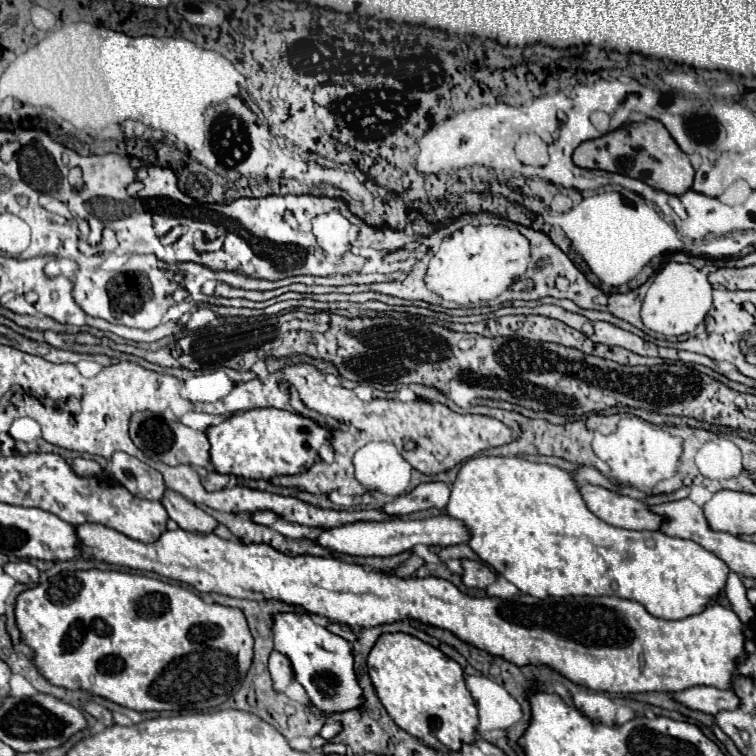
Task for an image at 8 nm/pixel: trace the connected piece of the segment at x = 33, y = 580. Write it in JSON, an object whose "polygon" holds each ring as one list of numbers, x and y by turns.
{"polygon":[[26,560,8,562,8,564,4,566,4,572,10,574,16,582,20,582,20,584,28,584,28,586,38,584,38,576,40,576,38,568,36,568,34,564,30,564,30,562,26,562]]}

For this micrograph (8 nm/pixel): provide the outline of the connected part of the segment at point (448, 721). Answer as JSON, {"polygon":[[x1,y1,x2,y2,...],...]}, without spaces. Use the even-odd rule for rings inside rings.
{"polygon":[[396,632,396,634,382,634,376,640,376,644,368,654,366,664,368,664,368,674,372,678,372,684,376,688,380,702,388,710,390,718,402,730,406,730,408,734,412,734,414,738,418,738,420,742,436,750,460,750,462,744,472,742,474,730,478,726,478,712,464,684,464,672,452,658,448,658,438,648,422,642,416,636]]}

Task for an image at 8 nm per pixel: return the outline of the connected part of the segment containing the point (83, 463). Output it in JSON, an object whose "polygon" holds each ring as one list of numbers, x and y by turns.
{"polygon":[[74,458,72,460,72,470,78,474,78,476,98,476,102,474,102,466,94,460,88,460,88,458]]}

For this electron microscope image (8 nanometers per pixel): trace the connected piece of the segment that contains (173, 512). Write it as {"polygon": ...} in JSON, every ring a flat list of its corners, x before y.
{"polygon":[[166,490,162,496,162,506,166,508,168,516,184,530,194,530,194,532,212,532,218,522,206,514,202,508,198,508,194,502,184,498,182,494,174,490]]}

